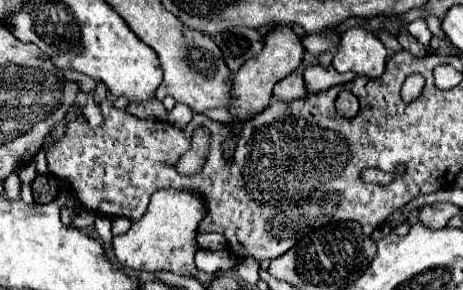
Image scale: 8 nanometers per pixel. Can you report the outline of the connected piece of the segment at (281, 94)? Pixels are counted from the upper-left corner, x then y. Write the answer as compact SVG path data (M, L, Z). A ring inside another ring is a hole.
M288 75L286 79L282 79L276 87L274 87L274 97L290 103L290 101L296 101L296 99L304 99L308 97L308 87L306 87L306 81L302 75Z

